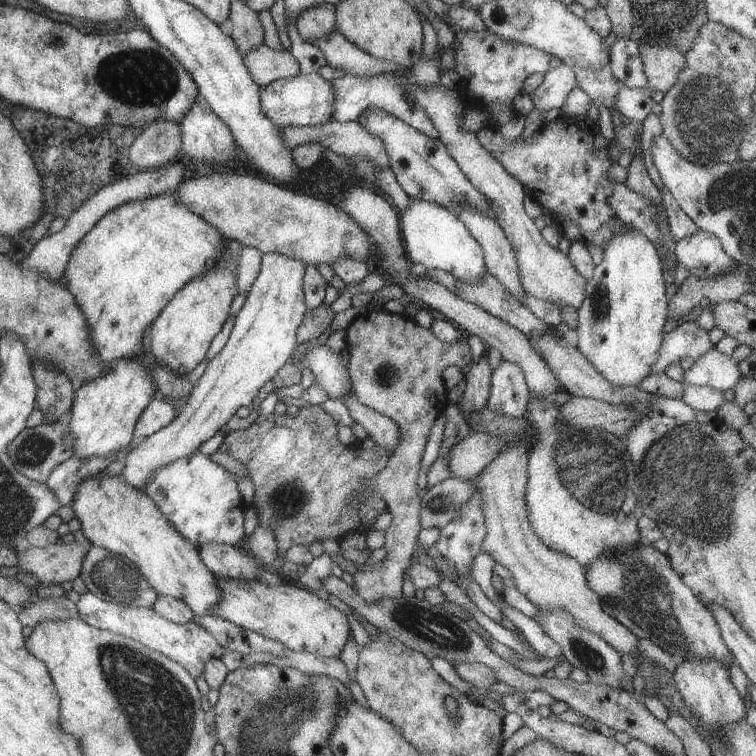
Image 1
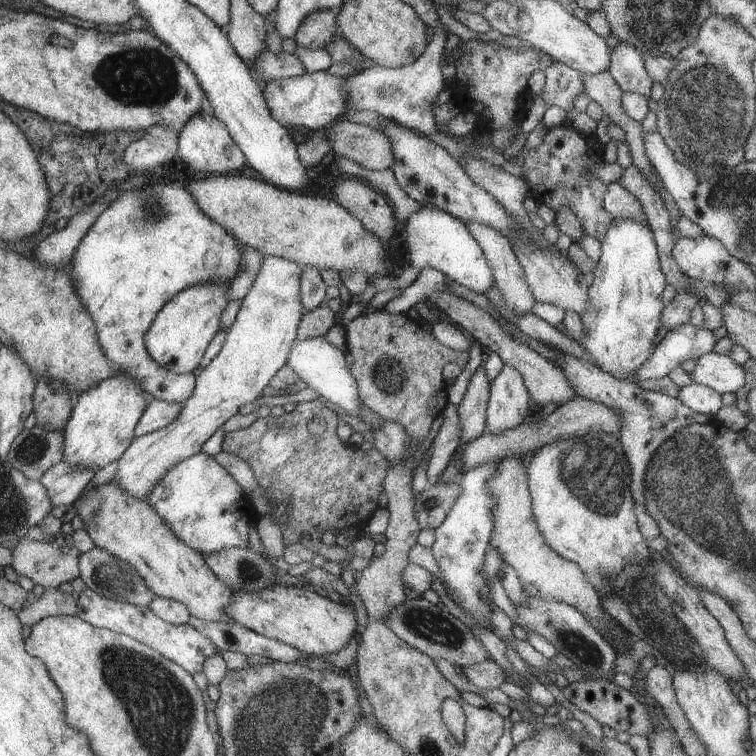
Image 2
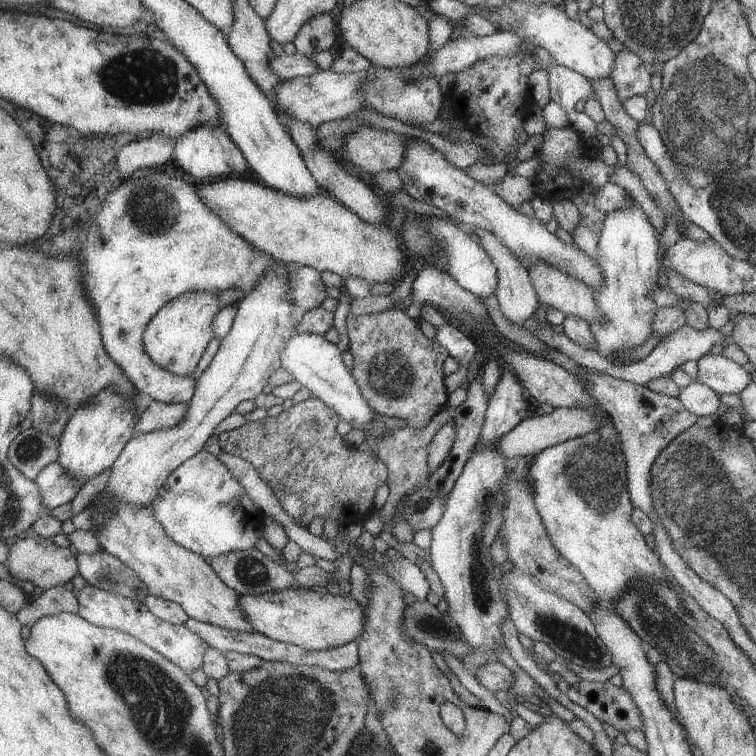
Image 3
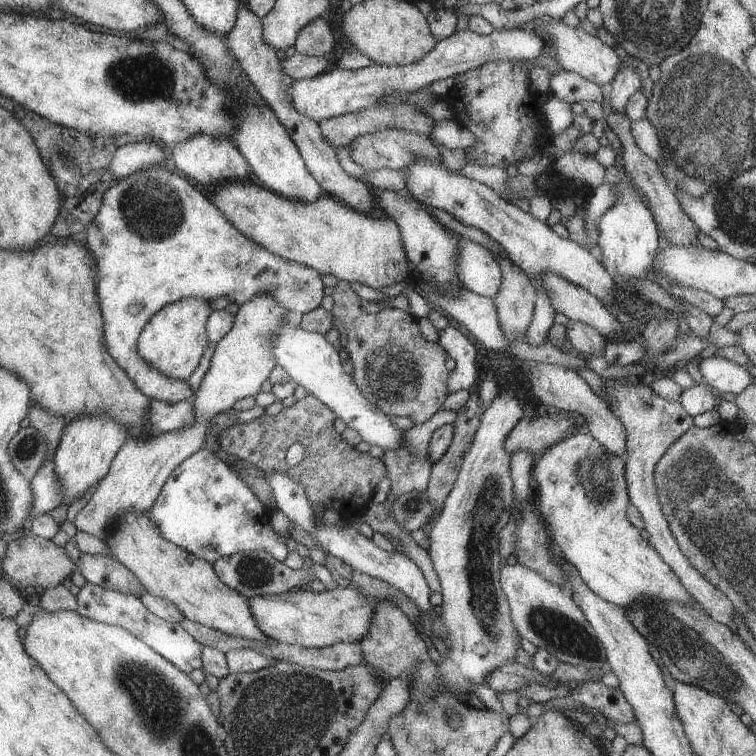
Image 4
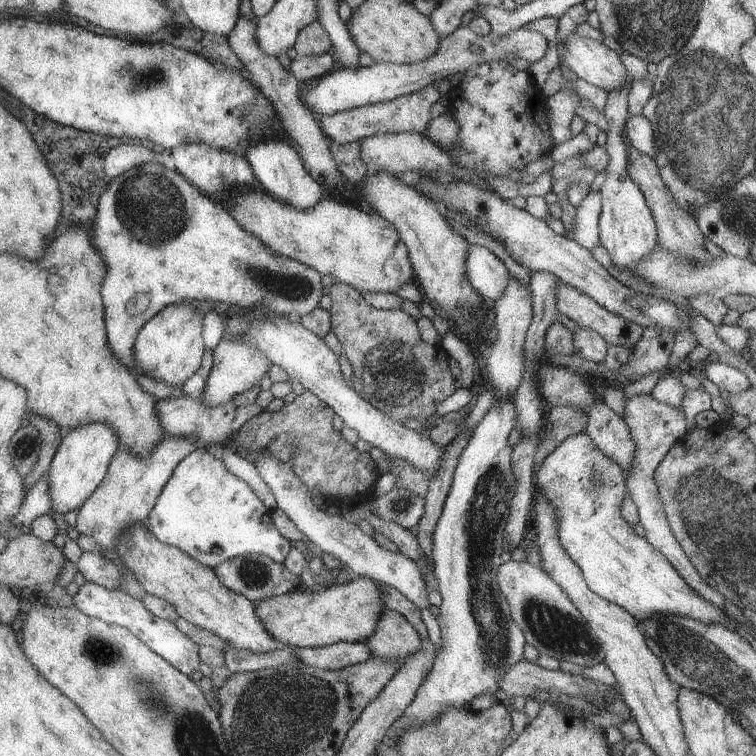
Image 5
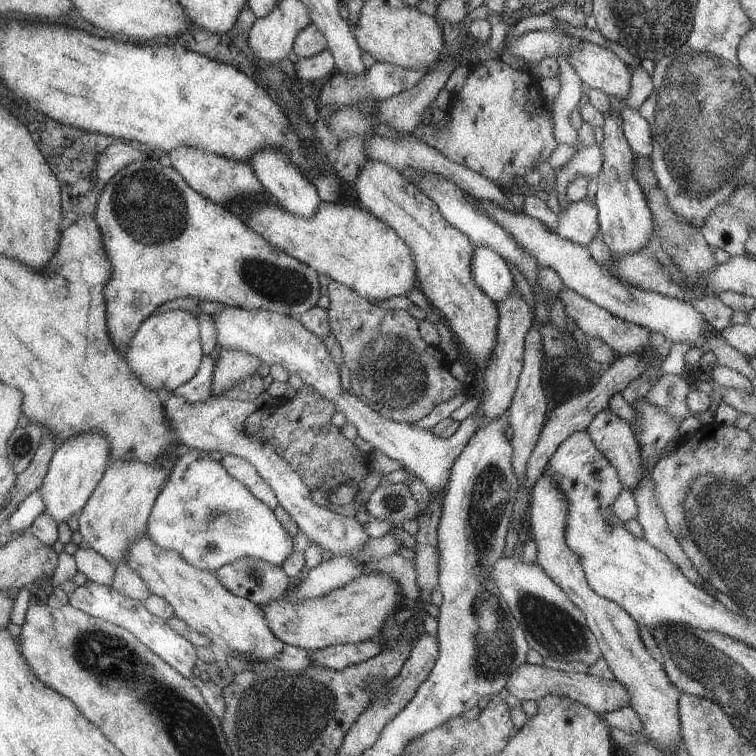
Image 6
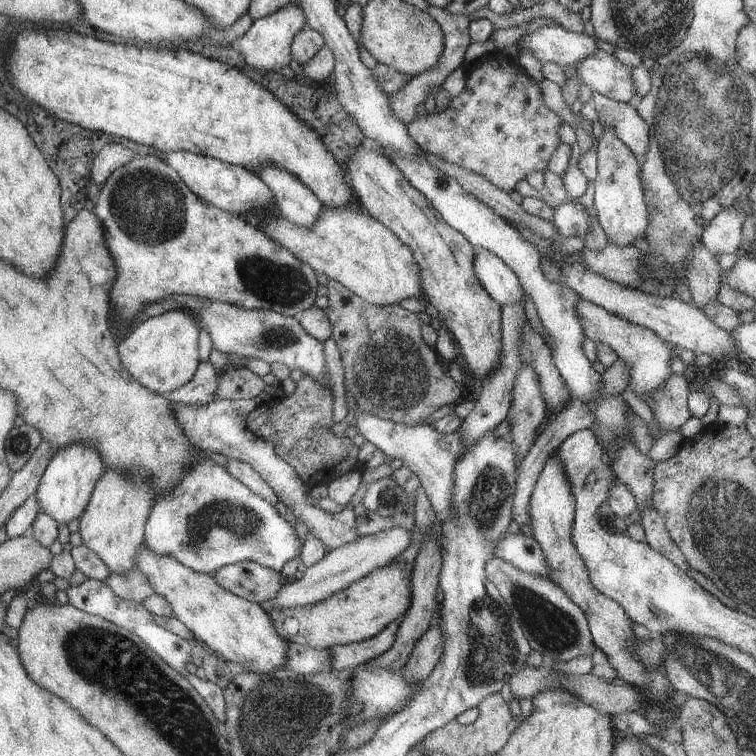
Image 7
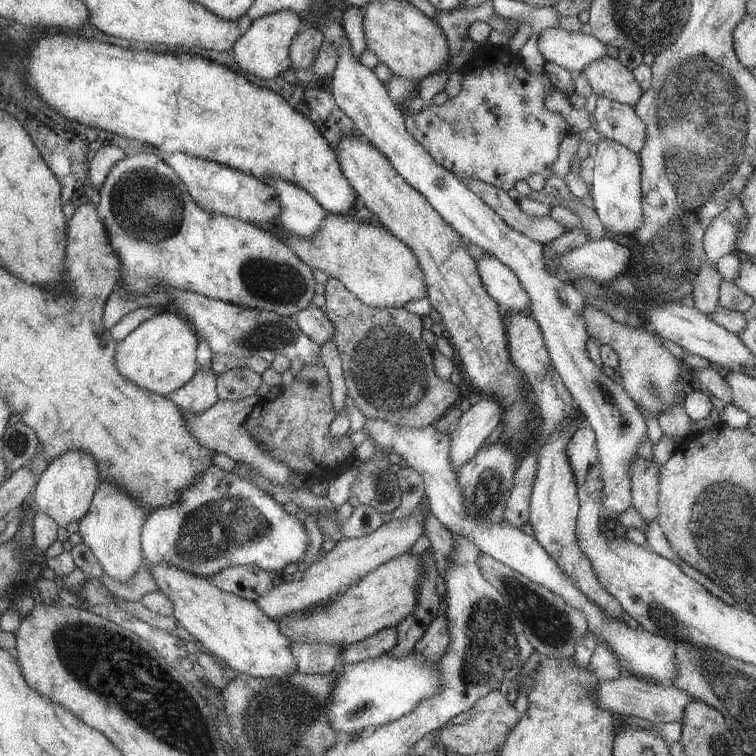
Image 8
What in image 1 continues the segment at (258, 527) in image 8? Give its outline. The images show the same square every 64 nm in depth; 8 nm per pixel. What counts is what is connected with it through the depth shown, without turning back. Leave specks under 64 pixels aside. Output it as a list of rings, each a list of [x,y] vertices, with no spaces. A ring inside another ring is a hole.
[[[196,451],[160,467],[149,478],[144,492],[170,526],[191,545],[199,548],[221,544],[242,548],[246,538],[243,519],[245,504],[236,490],[236,479],[207,456]]]

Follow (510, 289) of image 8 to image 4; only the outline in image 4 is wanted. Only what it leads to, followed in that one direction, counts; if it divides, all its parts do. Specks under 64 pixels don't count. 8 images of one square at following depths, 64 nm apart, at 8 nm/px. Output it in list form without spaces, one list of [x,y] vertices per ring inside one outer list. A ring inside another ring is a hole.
[[[459,235],[458,250],[456,272],[461,285],[467,291],[493,300],[502,282],[494,254]]]

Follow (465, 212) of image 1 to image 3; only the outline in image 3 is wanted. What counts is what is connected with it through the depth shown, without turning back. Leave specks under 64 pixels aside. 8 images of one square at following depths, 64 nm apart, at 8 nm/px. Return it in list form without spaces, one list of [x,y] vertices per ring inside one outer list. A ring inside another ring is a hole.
[[[473,229],[473,233],[477,236],[477,242],[483,248],[483,251],[489,256],[491,263],[495,266],[497,276],[497,289],[494,293],[497,299],[497,304],[501,314],[509,322],[517,325],[517,327],[523,327],[527,318],[533,317],[535,310],[540,304],[536,298],[535,290],[531,285],[528,278],[527,270],[519,264],[519,262],[505,249],[505,246],[498,242],[497,238],[494,238],[491,233],[482,229]]]

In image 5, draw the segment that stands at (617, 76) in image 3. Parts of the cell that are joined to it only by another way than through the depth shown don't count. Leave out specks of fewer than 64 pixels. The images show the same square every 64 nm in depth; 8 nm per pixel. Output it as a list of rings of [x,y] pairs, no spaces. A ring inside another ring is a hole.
[[[628,76],[626,84],[618,90],[611,90],[607,93],[606,104],[603,108],[602,114],[607,120],[607,141],[603,147],[606,151],[608,162],[604,168],[605,180],[598,190],[600,195],[600,214],[598,217],[598,244],[607,250],[609,259],[613,265],[620,269],[629,269],[632,272],[632,266],[638,259],[645,257],[649,252],[654,251],[656,242],[656,225],[654,224],[653,216],[650,209],[647,207],[639,188],[629,179],[628,176],[628,151],[627,144],[624,142],[624,123],[628,118],[628,111],[626,108],[626,97],[630,88],[630,82],[633,78]]]

